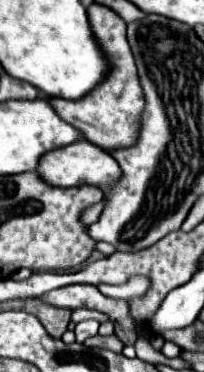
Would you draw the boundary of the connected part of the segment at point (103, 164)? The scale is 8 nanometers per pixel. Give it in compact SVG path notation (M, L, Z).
M87 140L71 146L63 146L59 150L51 150L51 154L43 154L43 158L39 158L37 172L43 178L43 182L51 186L61 186L61 188L71 188L81 184L101 186L101 184L113 184L121 178L121 168L115 162L115 158L107 154L103 148L97 148Z

